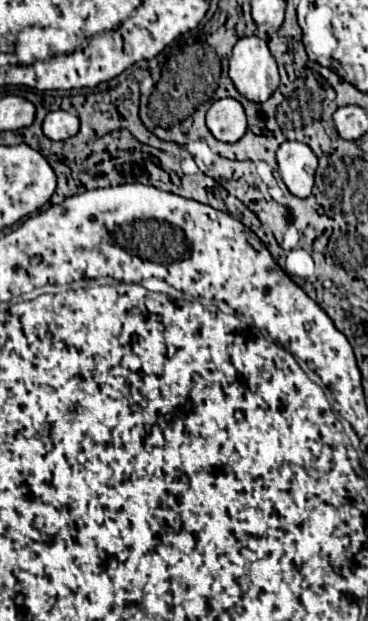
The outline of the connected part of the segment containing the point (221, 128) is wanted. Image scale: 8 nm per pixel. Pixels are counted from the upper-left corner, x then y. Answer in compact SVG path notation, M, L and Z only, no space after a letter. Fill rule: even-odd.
M222 98L210 106L206 124L216 140L234 144L246 132L246 114L240 102L236 102L234 98Z

